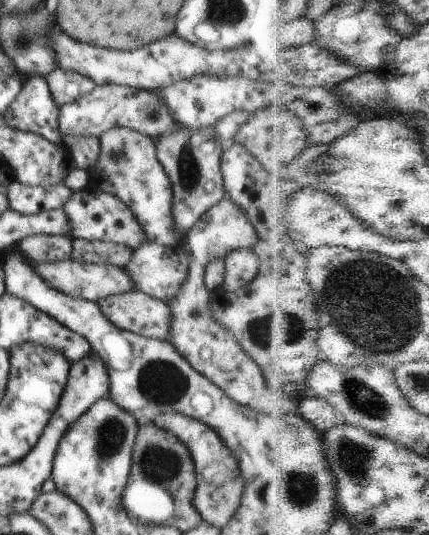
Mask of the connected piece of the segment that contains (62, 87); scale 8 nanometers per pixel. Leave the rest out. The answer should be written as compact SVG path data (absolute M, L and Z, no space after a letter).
M59 66L52 70L45 80L58 107L79 100L96 87L95 82L86 76L72 70L62 69Z

